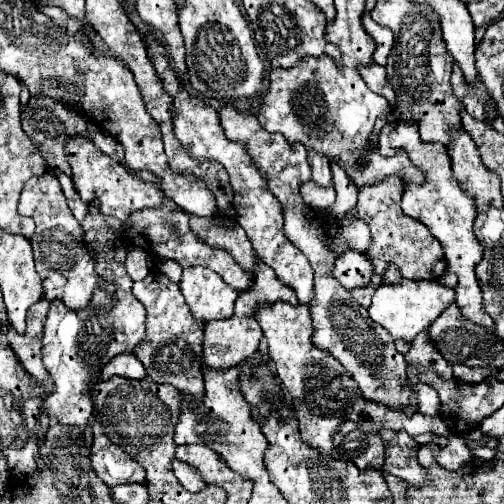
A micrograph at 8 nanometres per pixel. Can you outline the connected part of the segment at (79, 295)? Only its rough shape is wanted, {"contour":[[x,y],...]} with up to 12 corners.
{"contour":[[46,172],[24,184],[18,212],[46,300],[80,310],[114,288]]}

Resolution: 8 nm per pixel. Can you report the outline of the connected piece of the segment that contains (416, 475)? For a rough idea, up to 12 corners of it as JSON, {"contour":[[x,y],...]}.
{"contour":[[400,430],[386,444],[382,472],[424,486],[418,444]]}

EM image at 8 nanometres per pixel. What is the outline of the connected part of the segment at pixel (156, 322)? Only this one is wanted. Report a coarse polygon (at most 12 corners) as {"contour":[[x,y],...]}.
{"contour":[[134,282],[146,336],[134,348],[154,382],[202,398],[202,336],[176,284]]}

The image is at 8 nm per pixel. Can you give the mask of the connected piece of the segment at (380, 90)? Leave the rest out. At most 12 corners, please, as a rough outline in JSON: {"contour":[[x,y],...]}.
{"contour":[[378,64],[360,68],[368,88],[396,106],[396,94],[386,68]]}

